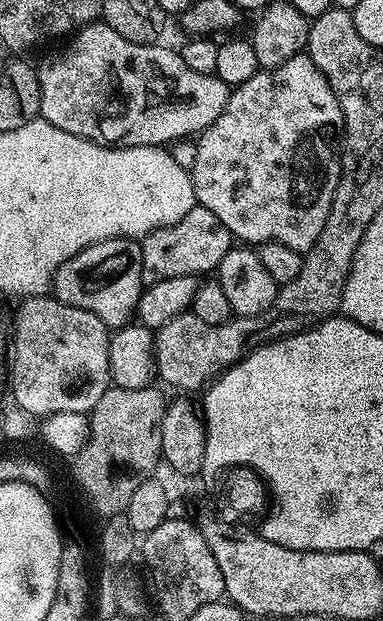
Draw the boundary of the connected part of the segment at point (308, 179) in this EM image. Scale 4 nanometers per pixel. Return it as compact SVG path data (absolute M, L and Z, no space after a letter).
M306 52L275 69L255 73L253 79L230 90L221 115L198 134L196 158L189 168L196 202L213 211L232 238L243 240L240 242L276 241L290 249L311 249L325 227L325 219L329 219L329 207L339 182L342 131L339 97Z

